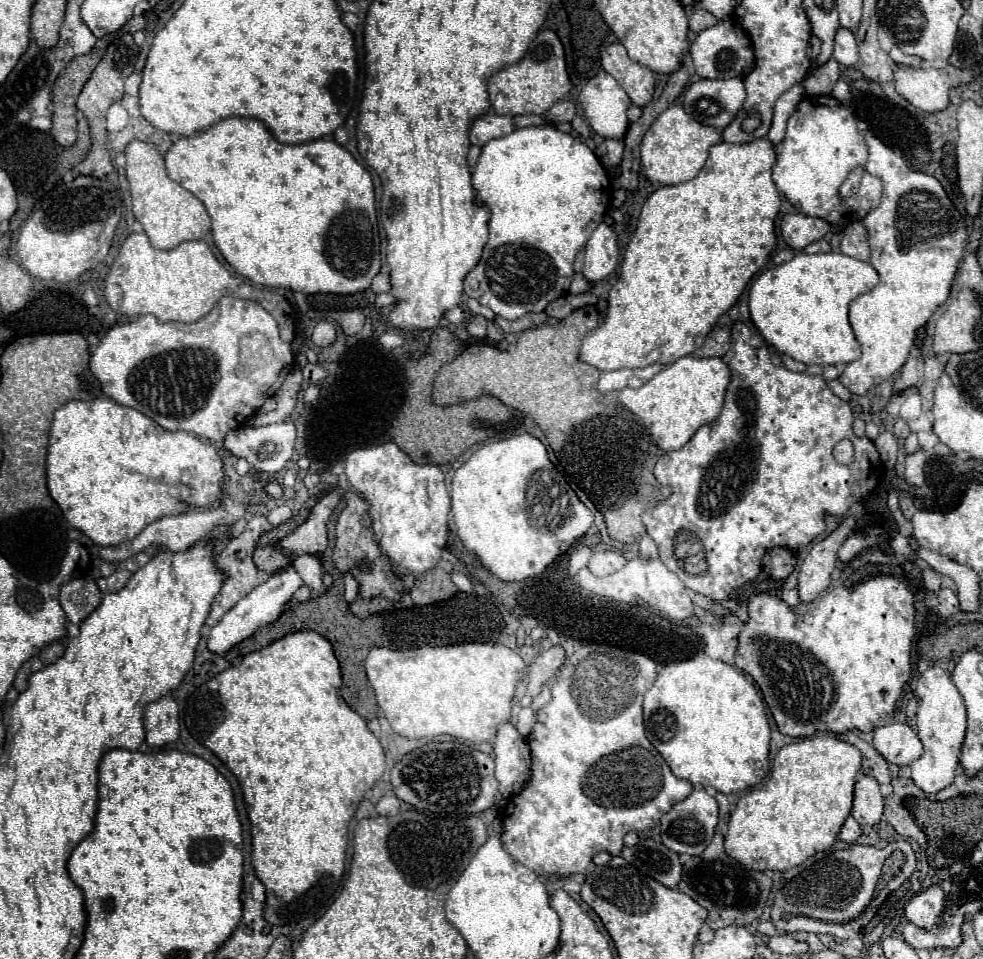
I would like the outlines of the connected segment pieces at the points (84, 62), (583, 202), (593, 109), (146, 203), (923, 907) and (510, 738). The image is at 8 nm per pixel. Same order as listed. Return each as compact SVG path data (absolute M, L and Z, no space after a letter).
M100 39L92 53L74 57L70 65L64 69L64 73L56 79L54 91L52 91L52 137L68 147L76 141L76 99L96 69L98 61L104 55L108 39Z
M540 125L540 127L524 127L524 129L516 129L512 131L510 135L506 137L498 137L498 139L492 139L488 141L484 147L482 147L482 155L472 171L472 183L474 183L474 189L476 189L476 199L478 203L486 203L492 211L492 217L490 217L490 239L484 247L484 253L482 253L482 259L478 261L478 265L466 275L464 279L464 293L466 297L474 297L478 299L482 305L490 307L496 315L504 317L504 319L518 319L522 317L524 313L540 313L546 309L548 303L556 301L558 297L564 297L568 293L568 287L570 287L570 281L574 277L574 259L578 255L578 251L586 245L588 237L596 229L598 223L602 223L602 217L604 217L608 207L608 195L606 192L611 192L610 177L604 169L604 165L598 161L598 157L576 137L572 137L570 133L562 133L550 125Z
M598 71L578 95L590 127L606 139L624 139L628 131L626 111L632 105L626 91L618 81L606 73Z
M132 141L126 147L126 177L132 191L134 217L142 223L154 249L172 249L182 241L204 239L210 233L210 215L204 203L166 175L164 157L152 143Z
M934 885L930 889L922 891L920 895L916 895L906 905L904 915L916 927L920 927L924 931L930 931L938 923L942 907L944 907L944 893L942 893L942 889L938 885Z
M504 723L498 727L494 761L496 779L500 783L500 795L508 799L520 793L528 781L532 757L526 737L522 737L512 723Z

